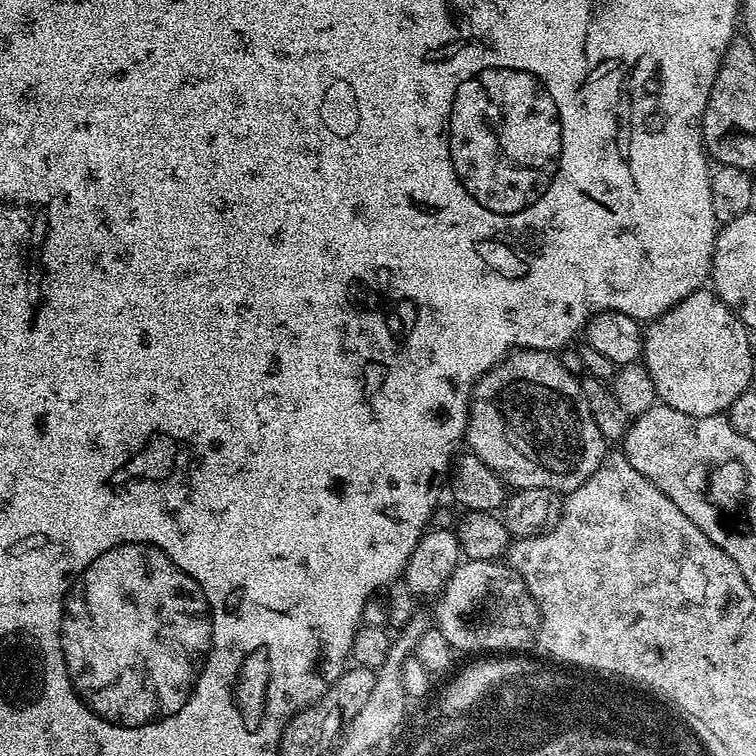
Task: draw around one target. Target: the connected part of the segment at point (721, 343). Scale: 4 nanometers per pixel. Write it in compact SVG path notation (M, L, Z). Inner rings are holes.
M715 291L692 292L670 311L651 321L643 333L642 363L650 374L659 403L691 416L719 416L727 413L734 398L749 391L751 384L748 383L752 380L752 344L748 341L750 330L732 313L726 302L720 300Z

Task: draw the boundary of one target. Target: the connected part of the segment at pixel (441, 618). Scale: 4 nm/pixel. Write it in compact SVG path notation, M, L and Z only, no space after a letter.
M469 559L461 561L455 568L436 603L438 603L436 628L442 632L444 639L455 653L462 652L464 656L470 658L518 654L518 632L528 632L528 628L534 622L534 607L537 606L521 576L512 569L511 565L492 560Z

